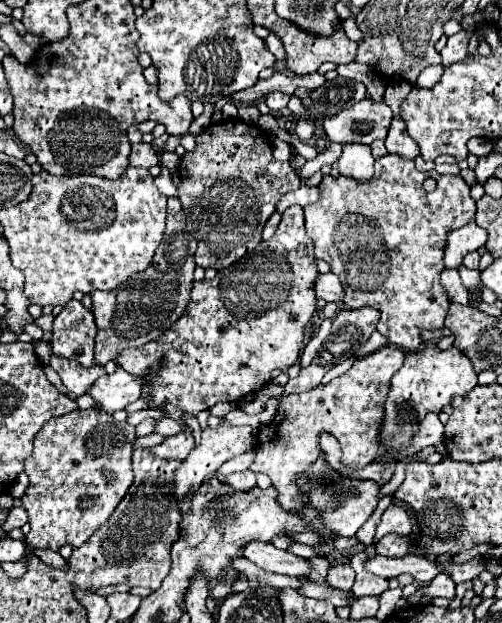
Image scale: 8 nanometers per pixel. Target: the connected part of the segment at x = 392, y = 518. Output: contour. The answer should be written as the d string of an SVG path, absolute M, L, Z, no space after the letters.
M390 504L386 508L386 512L382 514L382 520L378 524L374 542L378 542L378 538L382 538L382 534L390 534L390 532L396 532L396 534L410 534L412 532L410 514L400 504Z

